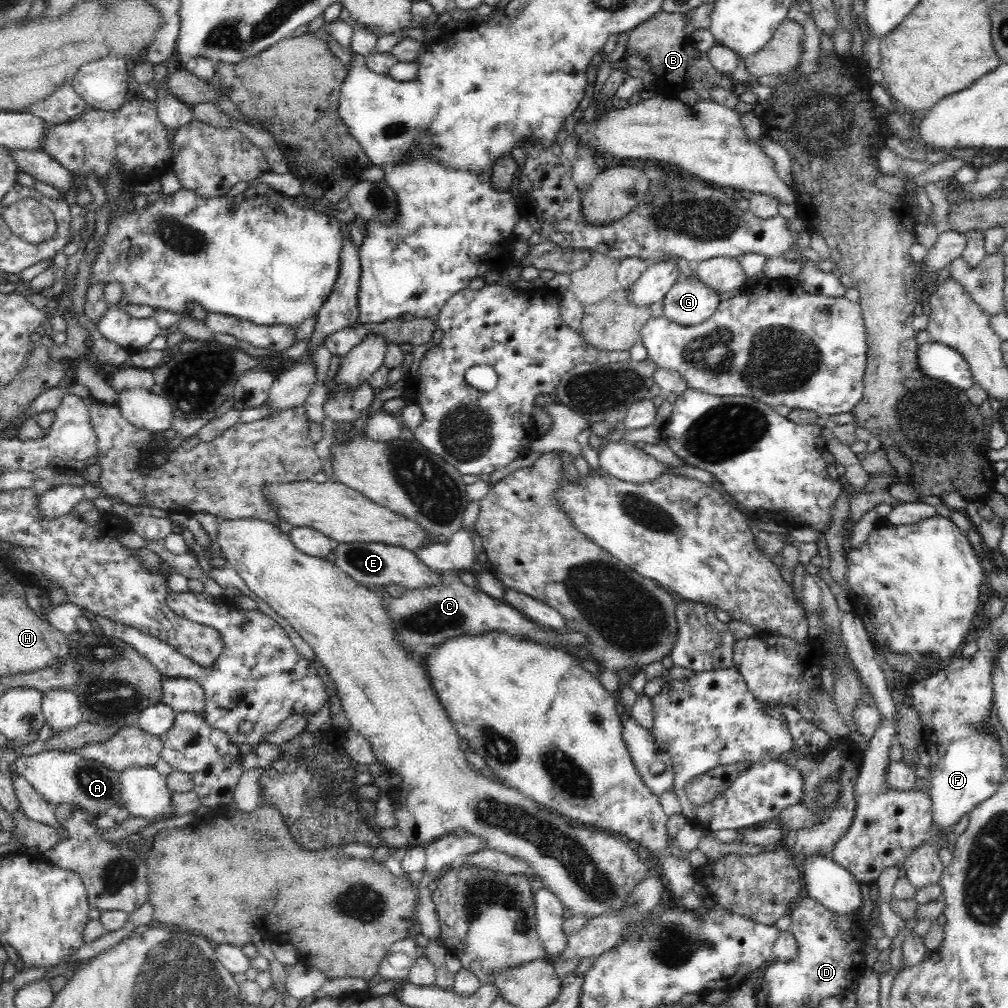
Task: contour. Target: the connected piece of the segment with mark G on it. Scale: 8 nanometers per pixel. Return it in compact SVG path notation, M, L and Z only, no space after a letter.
M680 274L678 280L663 298L663 315L679 326L698 326L706 322L721 303L719 294L707 287L698 277L686 280Z

